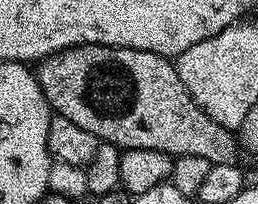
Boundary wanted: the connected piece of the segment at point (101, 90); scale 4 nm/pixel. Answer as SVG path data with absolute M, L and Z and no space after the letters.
M77 44L63 52L53 52L37 65L38 85L57 115L76 122L95 136L99 142L114 144L120 150L139 148L140 150L160 150L175 158L195 155L206 158L213 164L233 164L240 156L235 133L220 126L192 102L184 82L180 82L177 67L167 57L152 54L148 50L132 50L107 44Z

